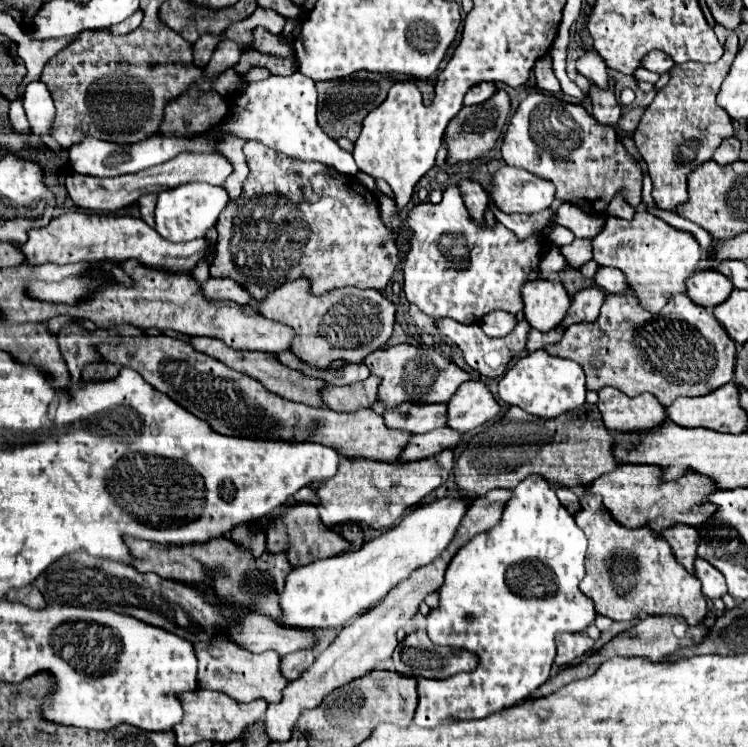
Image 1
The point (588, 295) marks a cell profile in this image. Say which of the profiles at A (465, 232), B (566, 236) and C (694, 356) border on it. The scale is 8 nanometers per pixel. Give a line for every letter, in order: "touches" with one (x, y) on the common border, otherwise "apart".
A: apart
B: apart
C: touches (589, 321)

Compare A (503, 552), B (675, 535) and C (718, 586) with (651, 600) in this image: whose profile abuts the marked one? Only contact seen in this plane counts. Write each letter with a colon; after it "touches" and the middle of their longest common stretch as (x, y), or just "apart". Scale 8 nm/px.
A: touches (584, 566)
B: touches (674, 555)
C: touches (700, 586)

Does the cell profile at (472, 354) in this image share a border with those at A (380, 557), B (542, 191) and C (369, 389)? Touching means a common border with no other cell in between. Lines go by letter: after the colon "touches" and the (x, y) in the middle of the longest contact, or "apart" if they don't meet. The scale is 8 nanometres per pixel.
A: apart
B: apart
C: apart

